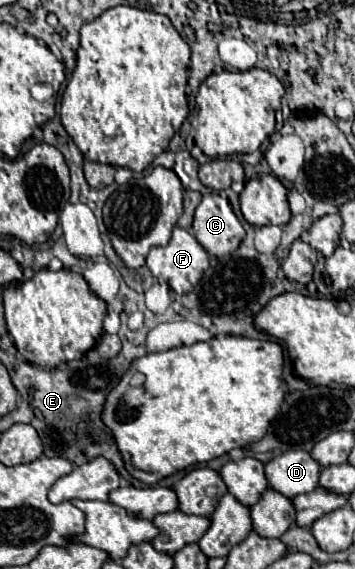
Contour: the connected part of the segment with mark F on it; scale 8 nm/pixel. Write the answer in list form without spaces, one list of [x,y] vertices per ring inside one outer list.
[[[175,227],[165,247],[153,247],[149,251],[147,267],[175,293],[183,295],[195,287],[209,267],[209,255],[187,229]]]

